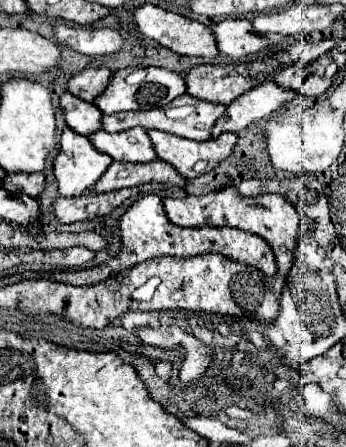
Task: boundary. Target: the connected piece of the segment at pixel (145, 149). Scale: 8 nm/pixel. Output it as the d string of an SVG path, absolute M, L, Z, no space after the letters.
M132 128L124 132L104 132L98 130L88 136L92 146L104 154L108 154L112 160L120 162L152 162L156 160L156 152L152 150L152 142L144 128Z

